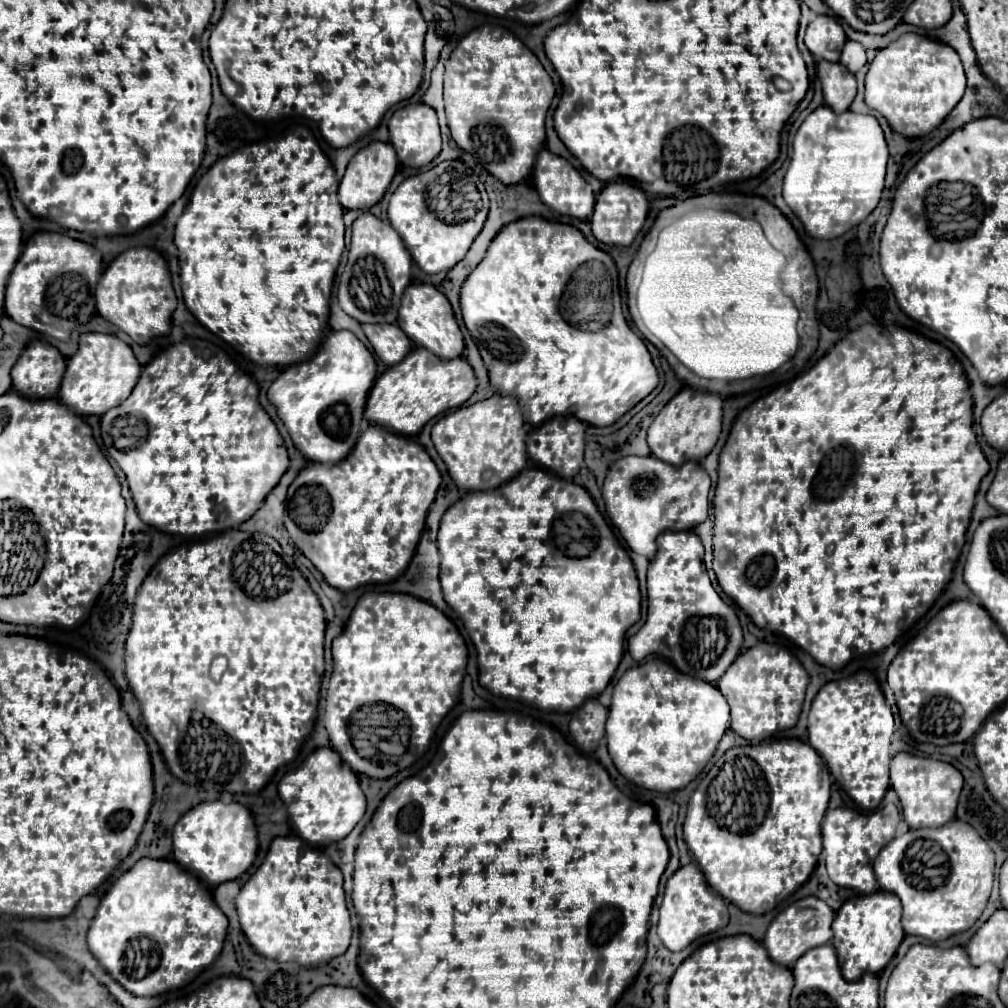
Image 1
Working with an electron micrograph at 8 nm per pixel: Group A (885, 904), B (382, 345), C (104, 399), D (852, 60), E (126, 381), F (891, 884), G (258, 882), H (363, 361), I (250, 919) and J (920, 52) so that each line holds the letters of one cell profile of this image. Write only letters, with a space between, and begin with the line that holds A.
A
B
C E
D
F
G I
H
J

